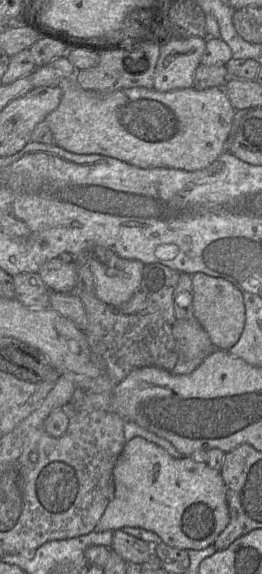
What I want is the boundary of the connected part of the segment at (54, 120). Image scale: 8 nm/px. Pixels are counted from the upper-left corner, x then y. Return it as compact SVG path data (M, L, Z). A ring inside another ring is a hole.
M66 55L54 59L45 66L61 71L62 97L58 107L44 120L53 133L55 144L68 152L109 156L143 169L173 168L198 171L210 166L227 149L235 109L223 87L205 90L191 87L169 92L134 87L103 95L84 90L78 84L76 79L78 70Z

